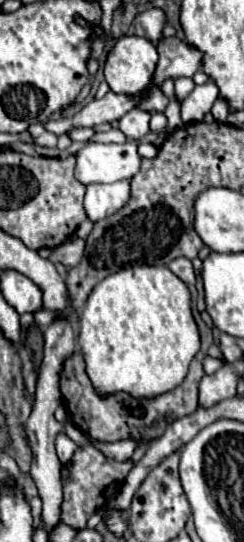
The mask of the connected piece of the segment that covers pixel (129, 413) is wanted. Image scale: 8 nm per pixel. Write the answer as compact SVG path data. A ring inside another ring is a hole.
M77 349L73 355L69 355L63 363L63 375L59 379L59 389L69 413L69 421L81 429L87 437L95 441L121 441L121 439L157 439L163 435L167 423L175 421L177 417L189 415L197 409L197 391L199 381L203 377L203 365L201 361L193 359L189 365L189 373L181 385L177 385L173 391L167 391L163 395L157 395L153 399L137 399L129 393L109 393L99 395L91 383L91 379L85 373L85 361L81 351ZM161 423L161 425L159 425Z

